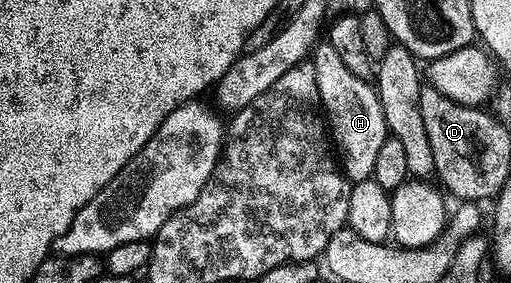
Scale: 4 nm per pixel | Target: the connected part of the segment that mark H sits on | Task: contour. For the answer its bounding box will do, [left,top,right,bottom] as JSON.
[311,45,389,182]

